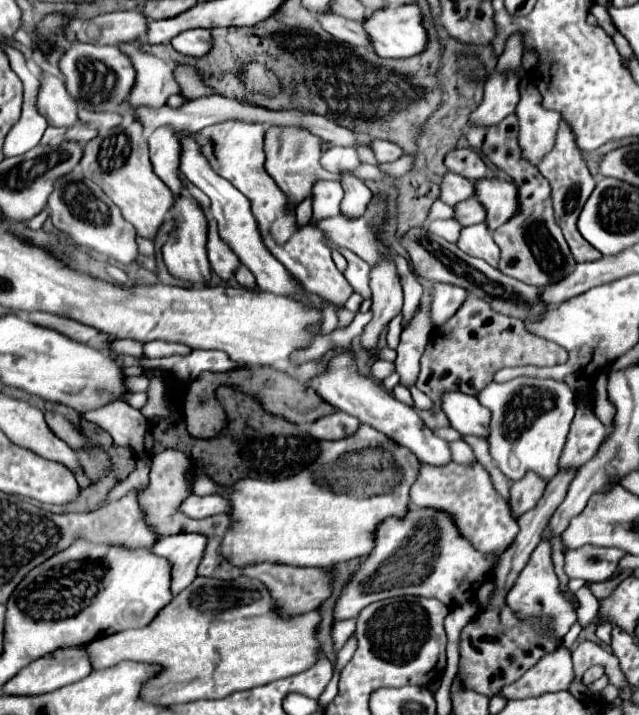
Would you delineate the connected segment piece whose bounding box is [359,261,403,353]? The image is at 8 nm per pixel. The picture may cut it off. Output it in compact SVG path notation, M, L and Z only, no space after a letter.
M381 261L379 267L371 269L371 291L373 291L373 299L371 299L373 319L365 325L359 337L359 345L367 353L373 353L377 349L379 335L387 329L391 319L401 313L403 291L393 263Z

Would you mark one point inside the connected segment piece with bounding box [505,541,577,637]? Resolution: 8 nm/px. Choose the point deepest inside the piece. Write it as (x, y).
(536, 593)

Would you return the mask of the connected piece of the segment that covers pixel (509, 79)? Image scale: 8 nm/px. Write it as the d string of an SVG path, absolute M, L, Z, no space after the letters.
M491 73L491 83L485 83L481 105L469 115L467 125L493 127L499 125L507 115L515 113L519 103L519 81L513 73L499 75Z

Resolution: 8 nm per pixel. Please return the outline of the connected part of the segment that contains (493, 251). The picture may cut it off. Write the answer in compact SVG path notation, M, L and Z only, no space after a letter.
M485 223L463 227L457 247L469 255L475 255L475 257L487 261L491 267L499 265L499 247L491 239L491 231L487 229Z

